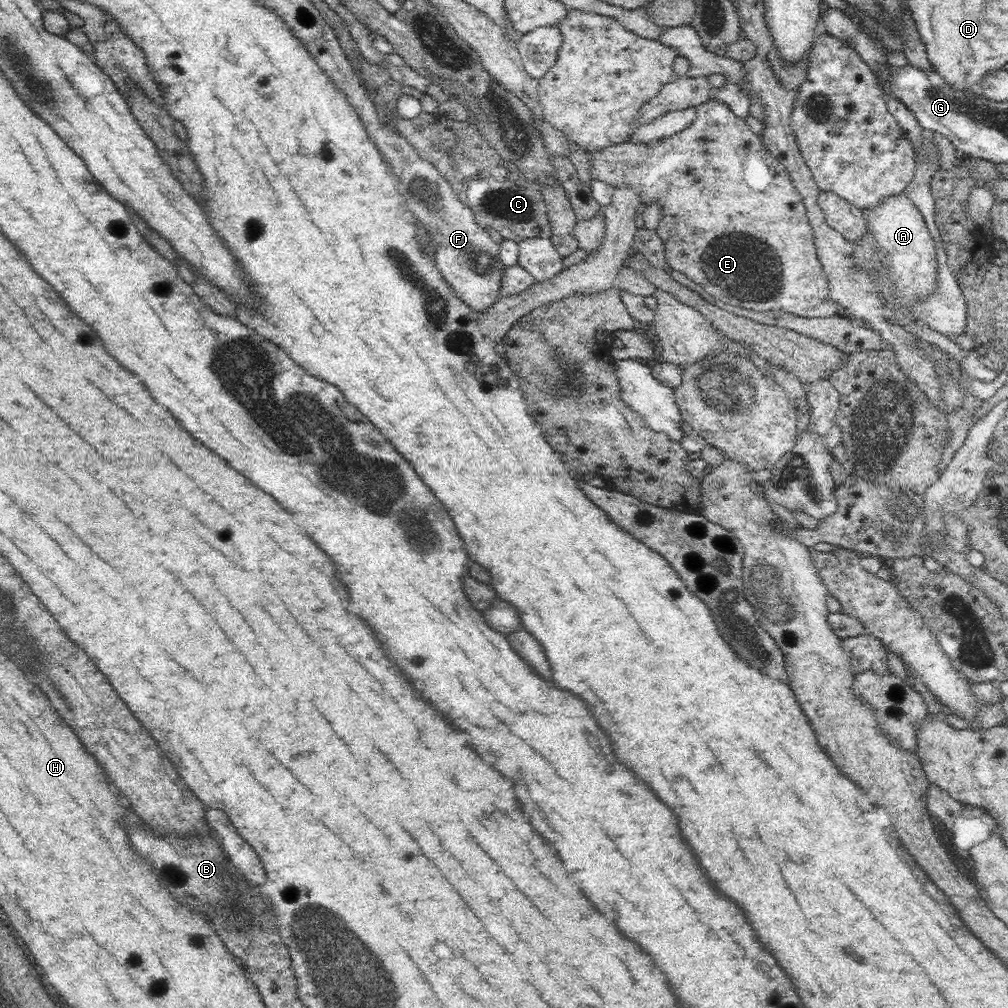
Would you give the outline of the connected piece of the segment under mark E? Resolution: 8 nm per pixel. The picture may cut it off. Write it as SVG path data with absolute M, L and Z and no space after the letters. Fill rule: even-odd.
M707 98L702 104L695 107L694 122L676 134L650 141L649 143L626 141L617 145L610 145L599 151L585 151L593 178L612 184L612 186L627 186L634 192L639 192L641 204L659 202L662 207L662 220L655 228L655 232L663 240L666 262L678 272L683 272L690 280L700 284L708 294L718 300L723 300L728 306L756 310L786 310L790 314L805 318L819 318L820 316L834 316L839 305L831 299L829 282L817 255L813 241L811 222L807 215L807 208L802 195L792 182L786 167L764 146L762 139L751 132L749 125L732 111L726 103L714 98Z

